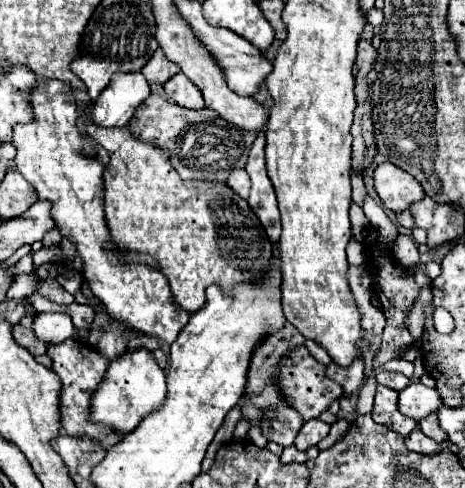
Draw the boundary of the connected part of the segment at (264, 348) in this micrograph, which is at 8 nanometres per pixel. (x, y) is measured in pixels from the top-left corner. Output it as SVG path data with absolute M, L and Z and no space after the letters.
M290 323L284 325L284 329L276 335L270 335L252 355L252 363L250 363L250 375L248 375L248 385L246 385L246 393L244 393L244 407L242 407L242 415L246 419L250 419L250 423L260 423L262 427L262 435L268 441L274 441L282 447L288 447L294 443L294 437L298 435L300 427L304 425L304 419L292 411L292 407L288 407L284 403L284 397L280 395L278 387L272 383L274 375L276 375L276 365L282 359L282 355L294 347L304 345L304 335L300 335L300 331L296 331L296 327L292 327Z

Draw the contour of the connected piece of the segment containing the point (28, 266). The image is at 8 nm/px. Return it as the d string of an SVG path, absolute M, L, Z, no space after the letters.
M30 254L22 257L9 271L9 274L13 277L18 276L22 273L30 273L34 270L32 256Z

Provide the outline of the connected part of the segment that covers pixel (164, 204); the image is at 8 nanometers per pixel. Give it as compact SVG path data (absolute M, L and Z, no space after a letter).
M88 123L88 135L98 141L108 153L110 163L106 165L106 221L112 239L120 251L136 251L152 255L164 277L170 283L174 301L188 313L202 309L206 301L206 287L218 283L224 291L240 281L250 281L262 277L272 261L272 243L266 243L266 231L248 201L236 195L226 183L206 180L182 181L170 163L168 151L160 151L150 143L138 141L128 127L96 127Z

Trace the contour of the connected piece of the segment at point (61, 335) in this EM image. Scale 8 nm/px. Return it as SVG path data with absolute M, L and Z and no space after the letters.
M40 313L34 317L32 331L46 345L50 343L58 345L72 337L74 325L72 325L72 319L64 313Z

